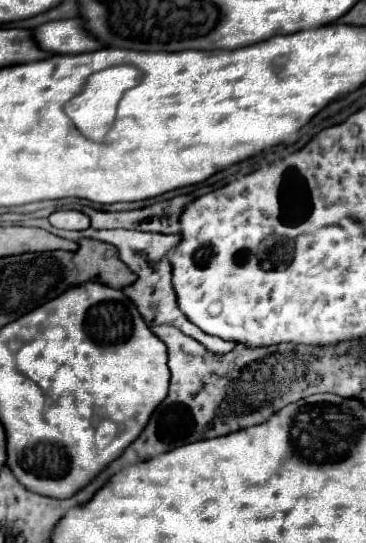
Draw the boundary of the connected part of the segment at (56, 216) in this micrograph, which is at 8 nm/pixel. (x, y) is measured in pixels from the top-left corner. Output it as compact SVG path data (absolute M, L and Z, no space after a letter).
M57 211L49 217L49 223L57 229L69 229L69 231L79 231L89 227L89 217L81 211Z

